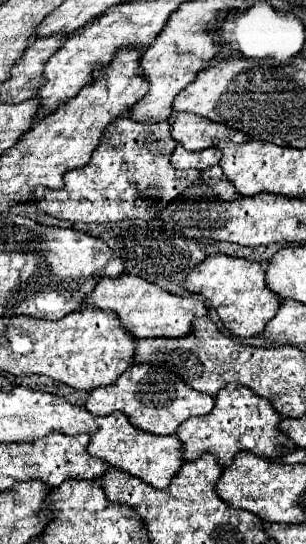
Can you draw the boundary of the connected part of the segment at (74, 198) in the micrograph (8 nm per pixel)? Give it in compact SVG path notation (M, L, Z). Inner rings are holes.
M119 117L105 129L103 143L93 151L89 165L67 171L65 187L59 191L37 187L35 201L47 215L73 223L151 219L201 177L197 169L177 171L171 167L169 159L175 147L177 141L171 137L169 121L141 123L131 117Z

